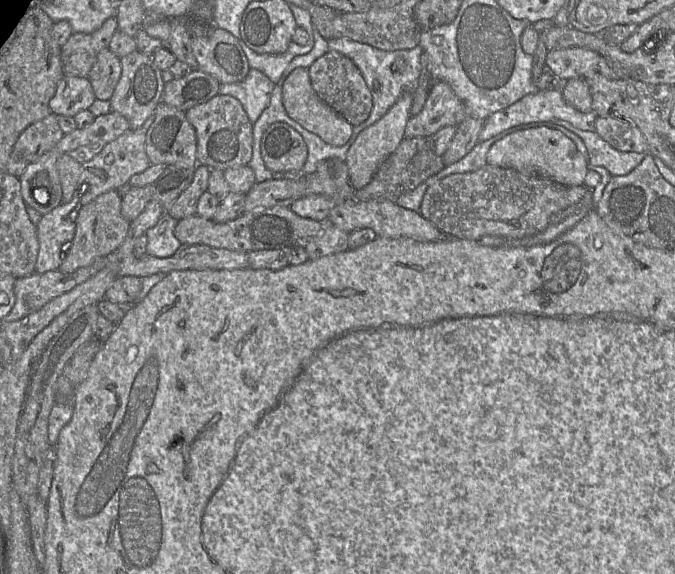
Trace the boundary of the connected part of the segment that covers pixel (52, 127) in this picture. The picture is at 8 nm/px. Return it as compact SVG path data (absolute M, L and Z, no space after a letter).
M50 112L22 131L13 146L6 172L19 178L29 164L36 162L61 140L64 133L59 127L57 117Z

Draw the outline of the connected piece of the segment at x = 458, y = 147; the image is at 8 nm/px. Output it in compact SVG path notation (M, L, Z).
M467 116L457 126L457 130L448 148L442 155L445 166L454 164L464 158L478 143L478 137L485 120Z

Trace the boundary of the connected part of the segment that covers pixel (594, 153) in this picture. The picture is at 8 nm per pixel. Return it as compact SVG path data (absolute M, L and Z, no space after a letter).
M554 119L551 122L563 126L579 136L587 149L589 164L604 167L611 176L629 174L647 155L645 153L618 151L603 140L596 131L583 131L565 120Z

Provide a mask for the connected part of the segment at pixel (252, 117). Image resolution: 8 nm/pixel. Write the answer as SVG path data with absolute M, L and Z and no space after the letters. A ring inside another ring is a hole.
M251 68L246 78L238 83L221 84L218 94L229 95L236 98L245 110L250 122L253 124L260 117L264 109L270 104L270 98L275 84L261 71Z

